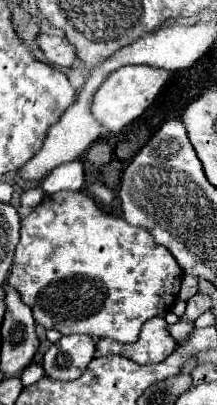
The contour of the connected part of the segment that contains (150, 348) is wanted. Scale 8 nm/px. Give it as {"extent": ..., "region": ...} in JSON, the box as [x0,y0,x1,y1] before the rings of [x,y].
{"extent":[96,316,176,364],"region":[[[156,316],[144,324],[136,344],[120,344],[110,338],[104,338],[96,344],[96,354],[98,356],[118,354],[136,360],[138,364],[150,364],[150,362],[162,362],[166,356],[172,354],[174,348],[176,342],[166,330],[166,320],[162,316]]]}

